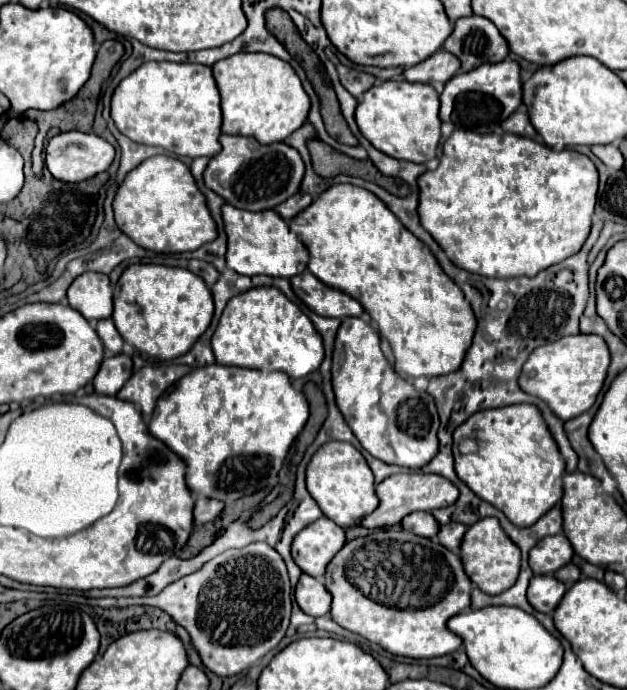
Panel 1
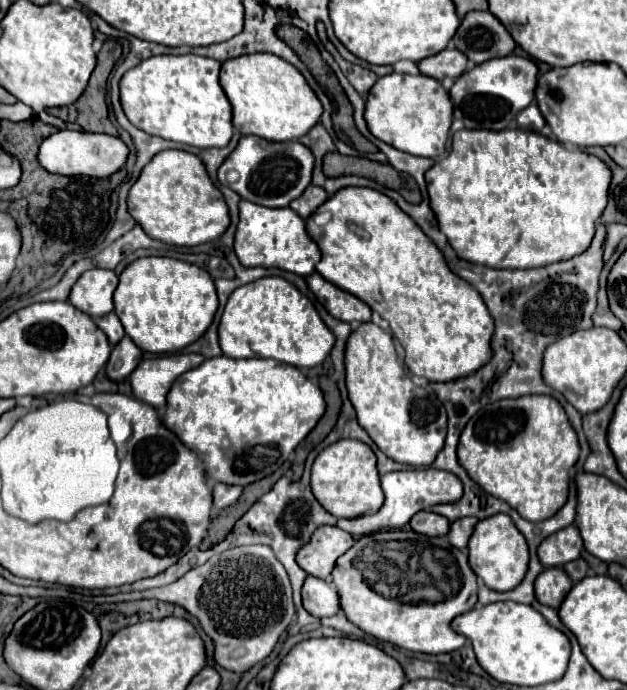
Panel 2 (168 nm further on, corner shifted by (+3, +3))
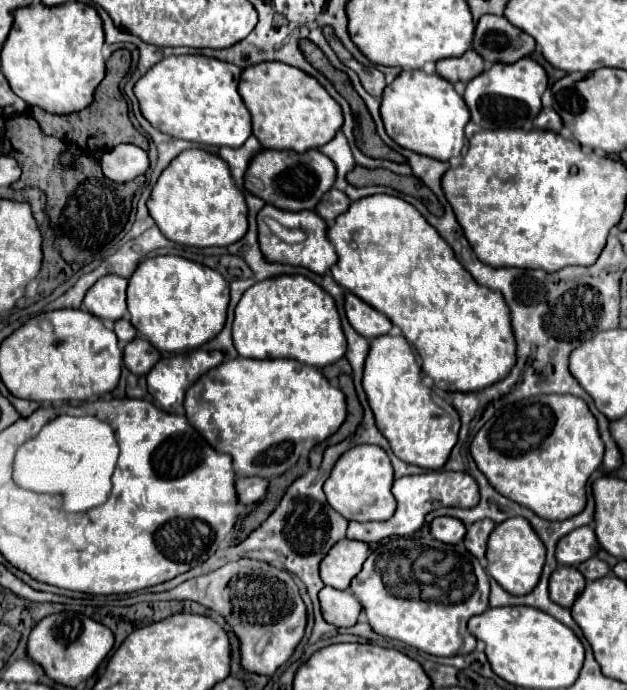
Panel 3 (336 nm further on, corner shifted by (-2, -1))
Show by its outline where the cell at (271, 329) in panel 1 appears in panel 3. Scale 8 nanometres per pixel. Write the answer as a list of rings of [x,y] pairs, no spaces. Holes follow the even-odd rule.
[[[276,276],[248,288],[234,310],[232,340],[242,358],[292,358],[314,368],[334,364],[346,352],[334,300],[304,276]]]

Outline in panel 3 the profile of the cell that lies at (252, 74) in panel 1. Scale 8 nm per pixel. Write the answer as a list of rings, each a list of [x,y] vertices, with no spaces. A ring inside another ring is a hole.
[[[264,62],[244,68],[238,92],[252,116],[252,136],[256,136],[264,148],[294,152],[320,148],[334,138],[344,120],[338,102],[316,78],[282,62]]]

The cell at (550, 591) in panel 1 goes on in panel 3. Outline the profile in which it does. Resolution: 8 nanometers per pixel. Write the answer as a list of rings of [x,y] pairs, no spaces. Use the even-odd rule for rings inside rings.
[[[560,566],[550,576],[550,584],[548,584],[550,600],[564,608],[570,608],[578,598],[578,594],[584,590],[584,586],[586,586],[586,580],[576,568]]]

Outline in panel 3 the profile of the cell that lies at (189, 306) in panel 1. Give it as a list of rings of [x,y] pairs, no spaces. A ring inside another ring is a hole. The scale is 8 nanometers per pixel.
[[[180,256],[144,260],[128,280],[128,314],[132,326],[160,352],[200,348],[212,340],[226,322],[228,282],[212,268]]]

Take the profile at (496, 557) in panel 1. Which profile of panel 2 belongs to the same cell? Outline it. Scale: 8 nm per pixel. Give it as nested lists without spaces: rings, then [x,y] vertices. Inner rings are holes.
[[[495,514],[485,520],[479,520],[475,532],[469,540],[469,564],[473,572],[493,590],[513,590],[521,584],[527,564],[529,564],[529,546],[525,536],[515,528],[513,520],[507,514]]]

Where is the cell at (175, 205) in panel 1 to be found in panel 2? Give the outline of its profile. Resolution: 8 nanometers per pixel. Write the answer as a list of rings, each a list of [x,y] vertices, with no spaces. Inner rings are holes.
[[[185,150],[159,152],[129,190],[129,212],[145,232],[175,246],[197,246],[219,238],[231,224],[223,194],[209,178],[199,156]]]

